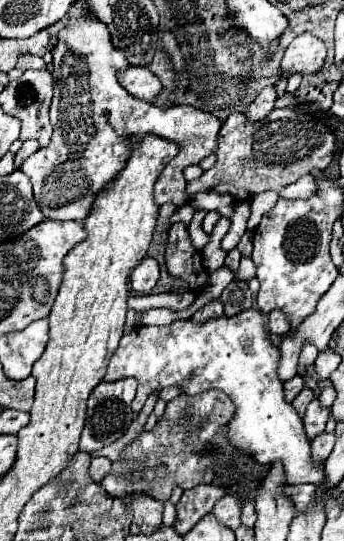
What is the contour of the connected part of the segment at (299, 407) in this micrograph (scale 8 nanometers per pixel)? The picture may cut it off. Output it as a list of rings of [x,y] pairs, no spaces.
[[[305,387],[305,389],[303,389],[303,391],[293,399],[293,403],[291,403],[291,405],[295,407],[297,415],[299,415],[299,417],[303,417],[303,415],[305,415],[307,405],[309,405],[313,399],[315,399],[315,393],[313,393],[309,387]]]

